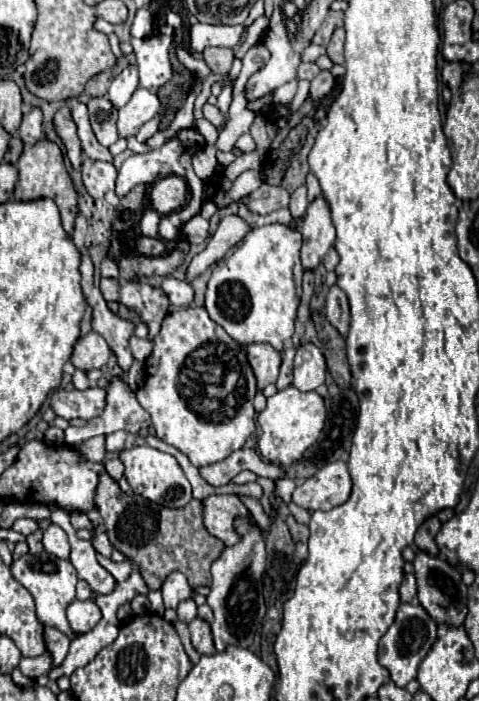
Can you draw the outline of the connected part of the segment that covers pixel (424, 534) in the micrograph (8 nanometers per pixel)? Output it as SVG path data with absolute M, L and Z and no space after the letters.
M429 516L429 518L419 526L419 530L417 530L417 534L415 534L415 546L421 548L421 550L425 550L425 552L429 552L429 554L433 554L433 556L437 556L439 552L437 552L437 546L435 546L435 540L433 540L433 538L435 538L439 526L441 526L439 518L437 518L437 516Z

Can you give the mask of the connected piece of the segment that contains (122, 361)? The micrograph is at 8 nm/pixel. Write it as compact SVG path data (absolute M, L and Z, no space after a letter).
M83 254L79 272L83 276L81 288L85 302L93 308L93 330L99 332L107 340L107 344L111 346L111 350L117 356L119 366L127 372L133 362L133 354L129 350L129 338L135 332L135 324L129 318L121 318L119 314L113 314L107 308L103 294L99 288L94 286L94 265L89 254Z

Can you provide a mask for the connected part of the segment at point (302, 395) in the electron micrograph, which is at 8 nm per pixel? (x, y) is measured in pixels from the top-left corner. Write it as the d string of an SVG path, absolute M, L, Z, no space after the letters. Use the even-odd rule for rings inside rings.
M289 386L267 398L267 406L257 414L257 422L261 426L261 436L257 442L261 456L271 464L289 466L301 460L303 452L319 438L325 424L323 398L317 392L299 392L295 386Z

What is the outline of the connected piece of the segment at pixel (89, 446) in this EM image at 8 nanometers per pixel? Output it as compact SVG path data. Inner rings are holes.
M105 436L89 438L85 444L79 446L79 456L89 462L101 462L105 456Z

